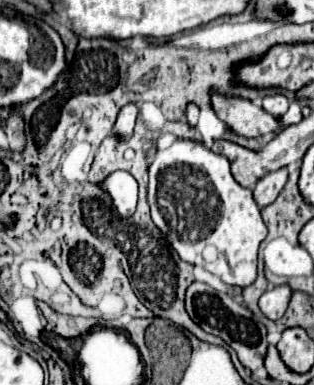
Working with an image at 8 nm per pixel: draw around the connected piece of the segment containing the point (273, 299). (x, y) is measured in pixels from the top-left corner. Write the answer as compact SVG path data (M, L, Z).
M283 284L283 286L269 286L267 292L259 298L261 312L269 320L279 320L285 314L287 306L289 306L291 294L293 294L293 290L287 284Z

